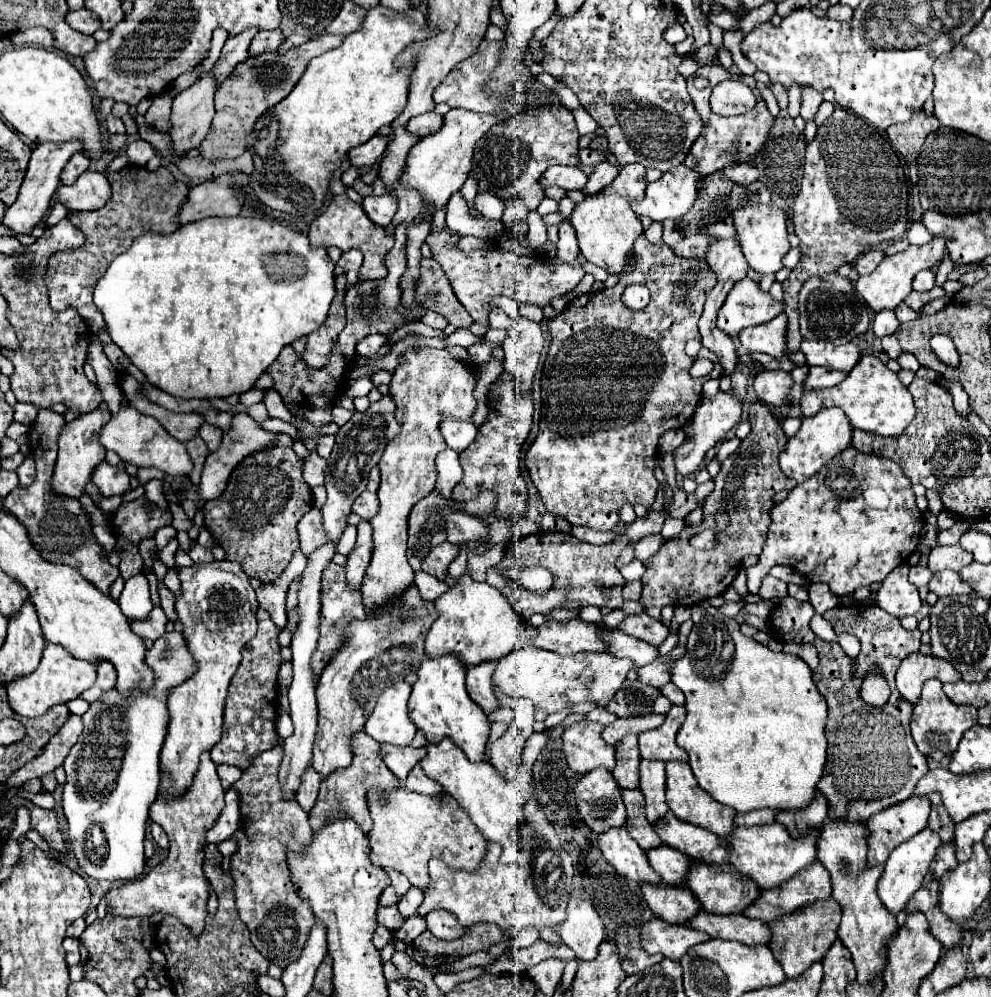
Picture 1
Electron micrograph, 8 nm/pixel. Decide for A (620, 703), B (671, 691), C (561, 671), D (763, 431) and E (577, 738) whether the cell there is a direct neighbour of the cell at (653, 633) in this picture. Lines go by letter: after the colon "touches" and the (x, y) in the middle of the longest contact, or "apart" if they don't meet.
A: apart
B: apart
C: apart
D: touches (652, 617)
E: apart

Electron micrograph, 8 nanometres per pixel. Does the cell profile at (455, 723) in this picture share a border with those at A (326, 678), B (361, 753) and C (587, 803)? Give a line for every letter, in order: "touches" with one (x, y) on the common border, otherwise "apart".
A: touches (420, 664)
B: apart
C: apart

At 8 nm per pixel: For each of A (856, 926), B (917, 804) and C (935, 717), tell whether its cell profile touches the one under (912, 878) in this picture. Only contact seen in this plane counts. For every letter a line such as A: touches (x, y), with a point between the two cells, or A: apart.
A: touches (879, 897)
B: touches (903, 842)
C: apart

